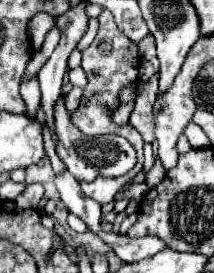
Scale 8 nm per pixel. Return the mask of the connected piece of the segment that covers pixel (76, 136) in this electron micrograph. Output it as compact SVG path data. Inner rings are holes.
M60 97L54 105L54 127L56 127L56 153L66 165L66 169L78 181L94 181L98 176L119 177L136 165L136 151L124 137L118 137L118 135L88 137L80 133L80 129L76 129L70 121L70 113L64 105L64 97Z

